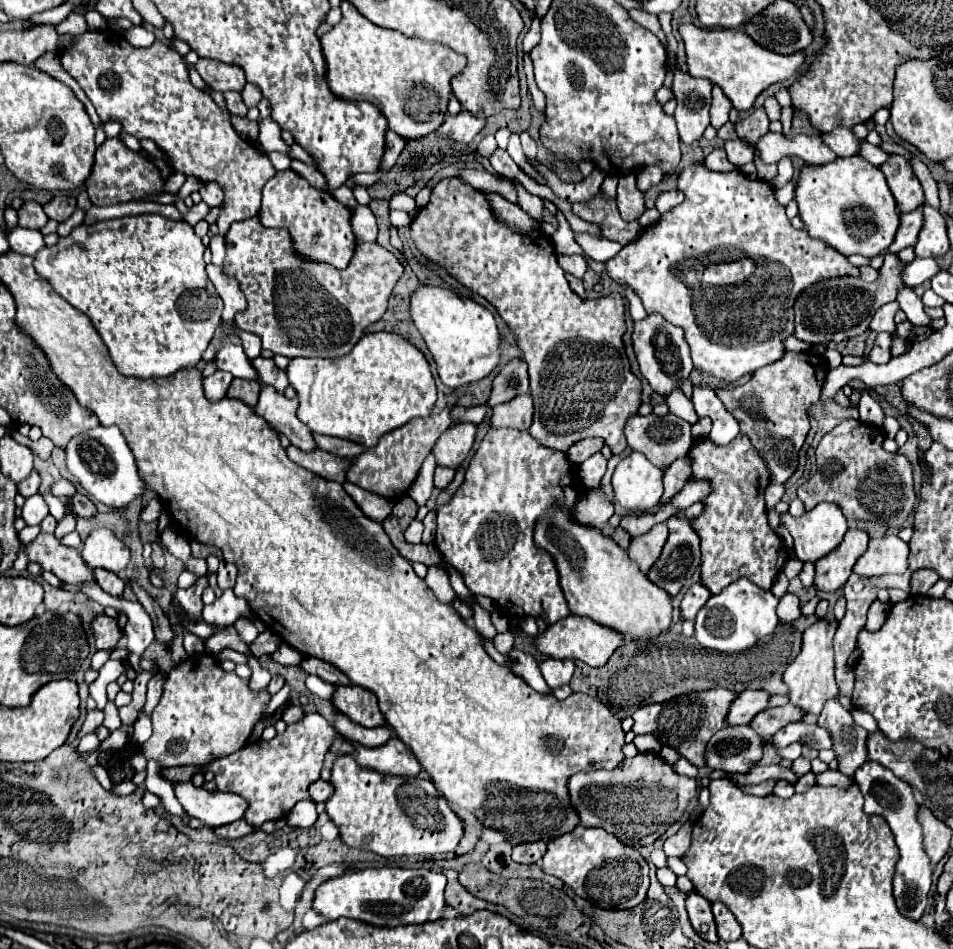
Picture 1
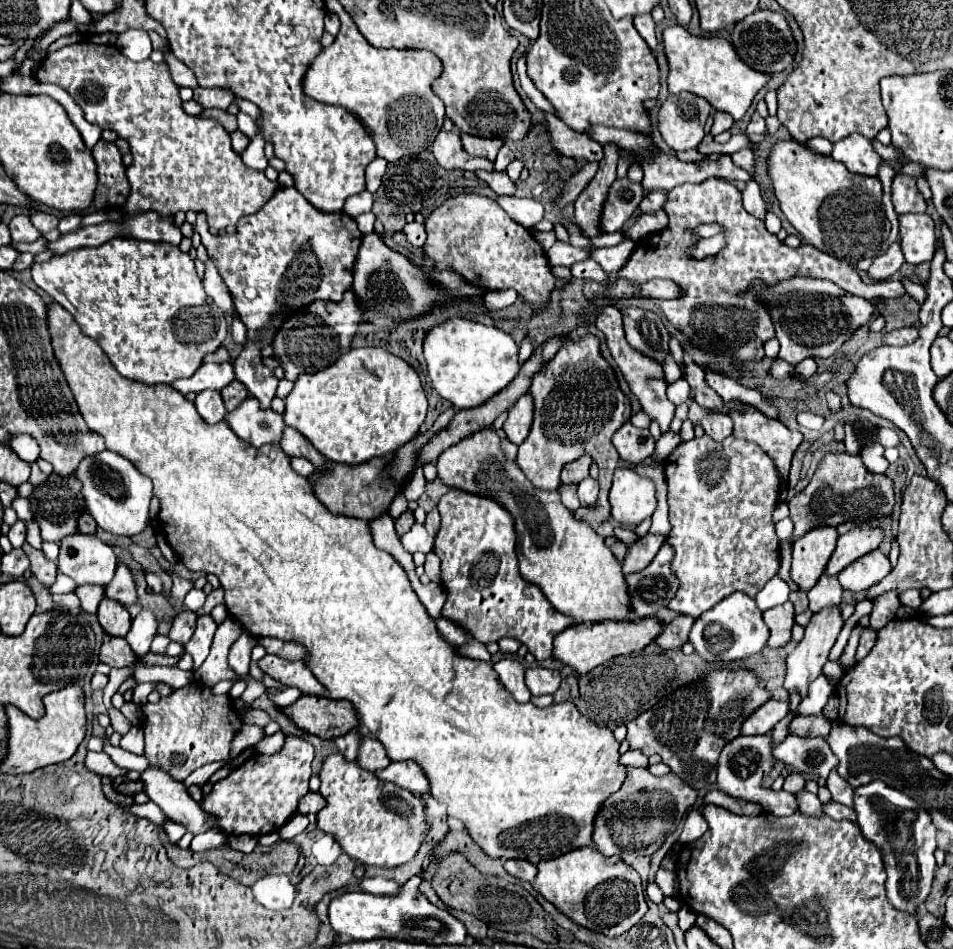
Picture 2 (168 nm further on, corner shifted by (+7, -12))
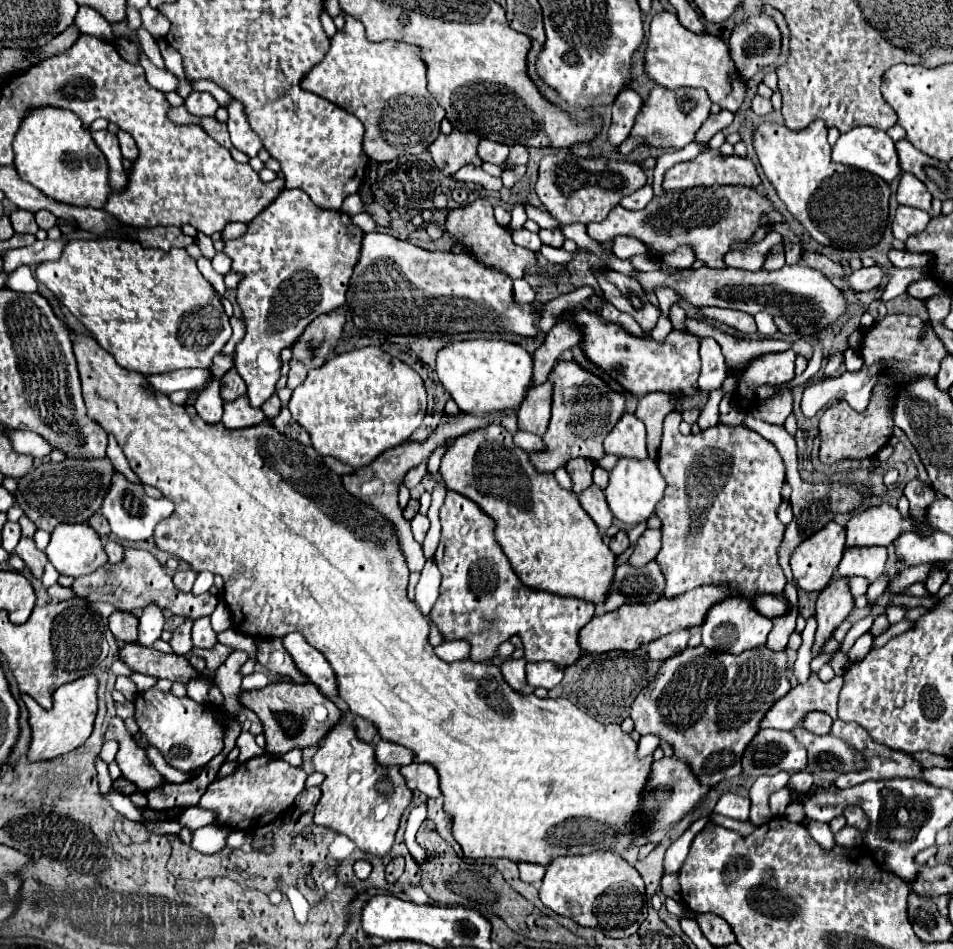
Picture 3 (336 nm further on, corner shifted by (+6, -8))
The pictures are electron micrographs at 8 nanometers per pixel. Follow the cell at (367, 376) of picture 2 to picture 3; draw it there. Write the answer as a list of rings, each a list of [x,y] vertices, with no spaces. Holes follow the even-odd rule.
[[[378,347],[340,353],[308,373],[288,403],[292,417],[310,433],[320,455],[332,455],[352,469],[370,465],[386,449],[402,445],[426,415],[426,389],[420,375]]]

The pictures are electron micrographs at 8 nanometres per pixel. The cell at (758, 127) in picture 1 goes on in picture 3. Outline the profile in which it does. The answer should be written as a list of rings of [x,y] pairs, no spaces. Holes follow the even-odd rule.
[[[756,95],[756,97],[752,99],[752,111],[754,111],[758,117],[768,115],[768,113],[772,111],[772,103],[770,103],[770,99],[764,99],[764,97]]]

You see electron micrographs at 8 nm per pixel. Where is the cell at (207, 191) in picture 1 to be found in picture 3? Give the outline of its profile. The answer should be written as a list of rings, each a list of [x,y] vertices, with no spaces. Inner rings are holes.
[[[284,189],[264,211],[246,223],[246,227],[248,229],[242,237],[224,241],[224,253],[232,259],[232,271],[242,275],[236,287],[236,301],[246,323],[246,337],[234,351],[234,367],[248,387],[250,405],[262,407],[262,403],[274,395],[276,381],[280,379],[280,351],[292,347],[314,317],[344,305],[364,233],[352,223],[348,213],[312,205],[312,199],[302,189]]]

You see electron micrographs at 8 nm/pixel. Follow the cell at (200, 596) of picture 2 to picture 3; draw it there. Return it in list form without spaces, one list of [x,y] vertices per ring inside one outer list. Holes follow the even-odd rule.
[[[208,571],[198,573],[198,579],[196,579],[194,587],[192,587],[192,593],[194,593],[194,595],[200,595],[200,593],[208,591],[212,585],[214,585],[214,575],[212,575],[212,573],[208,573]]]

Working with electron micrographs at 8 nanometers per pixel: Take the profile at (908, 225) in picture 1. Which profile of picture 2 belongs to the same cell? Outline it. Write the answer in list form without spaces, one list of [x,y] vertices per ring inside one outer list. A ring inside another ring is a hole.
[[[897,241],[889,247],[889,251],[885,255],[875,257],[875,261],[873,261],[873,265],[869,267],[867,273],[873,281],[885,281],[885,279],[889,279],[891,275],[895,275],[899,271],[903,261],[905,259],[903,259],[903,253],[901,253],[901,245]]]

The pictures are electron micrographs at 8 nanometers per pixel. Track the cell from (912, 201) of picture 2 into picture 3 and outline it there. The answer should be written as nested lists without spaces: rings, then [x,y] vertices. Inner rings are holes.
[[[902,173],[896,197],[898,197],[900,205],[930,211],[930,193],[928,193],[928,189],[924,189],[924,183],[918,181],[916,177],[912,177],[910,173]]]

